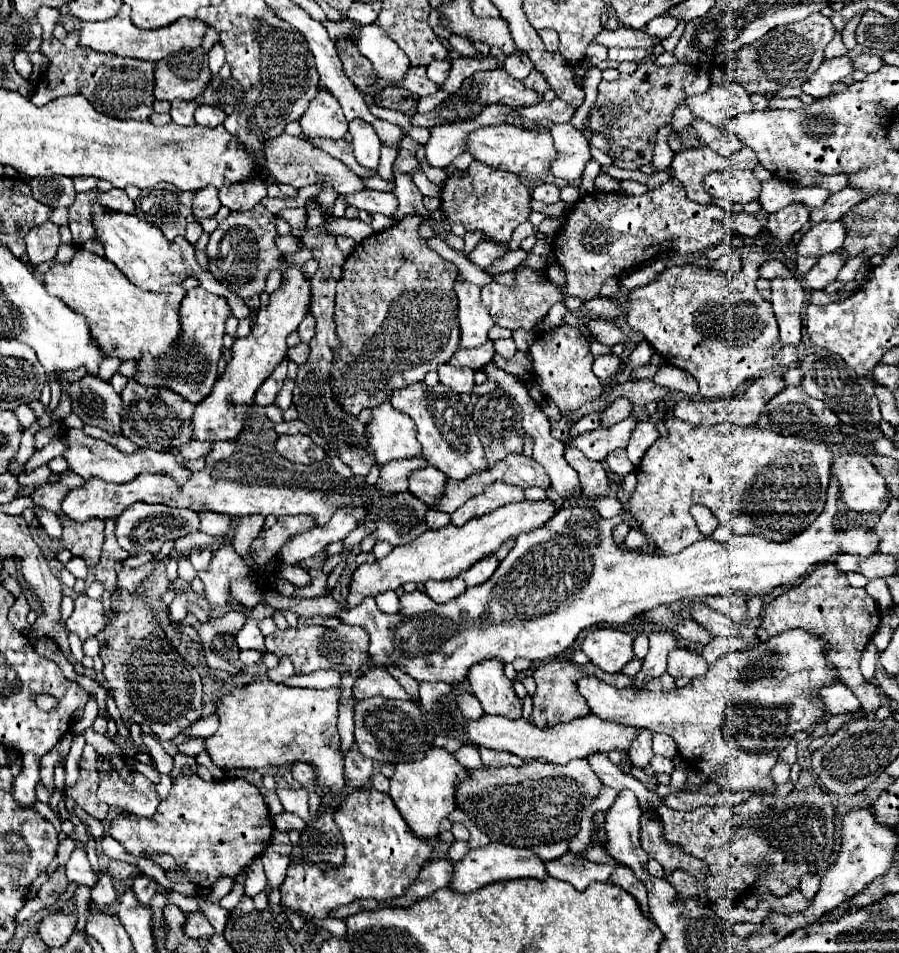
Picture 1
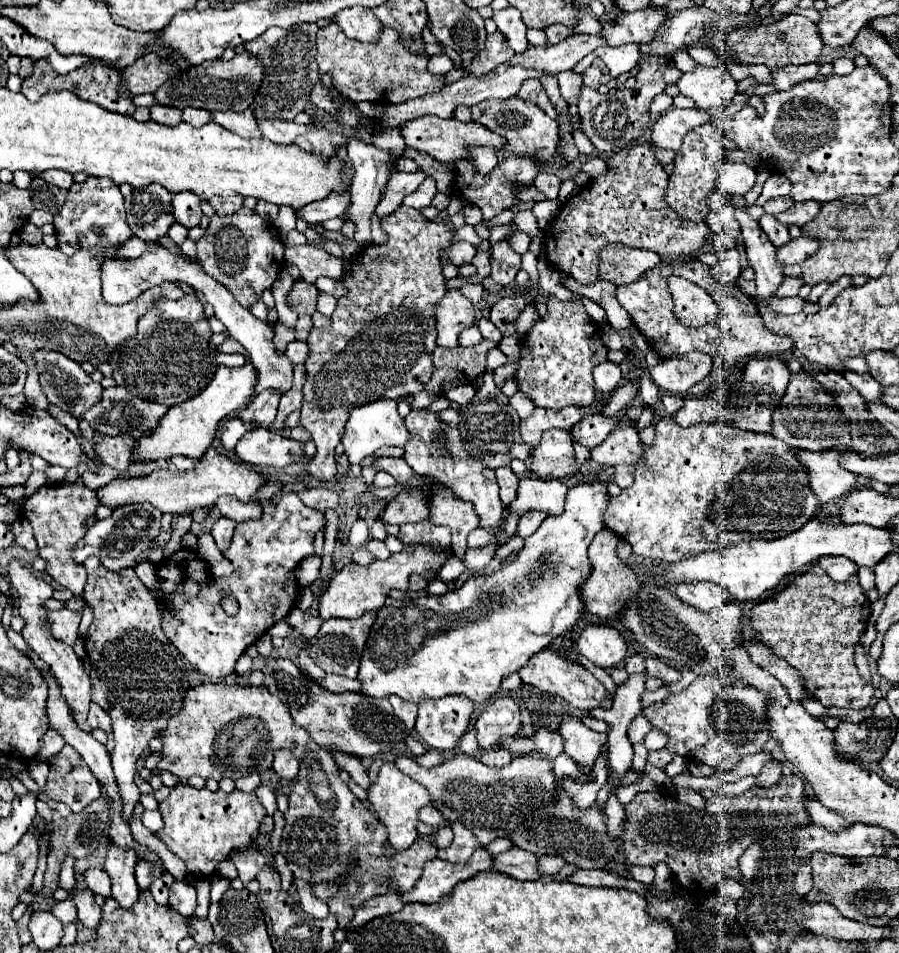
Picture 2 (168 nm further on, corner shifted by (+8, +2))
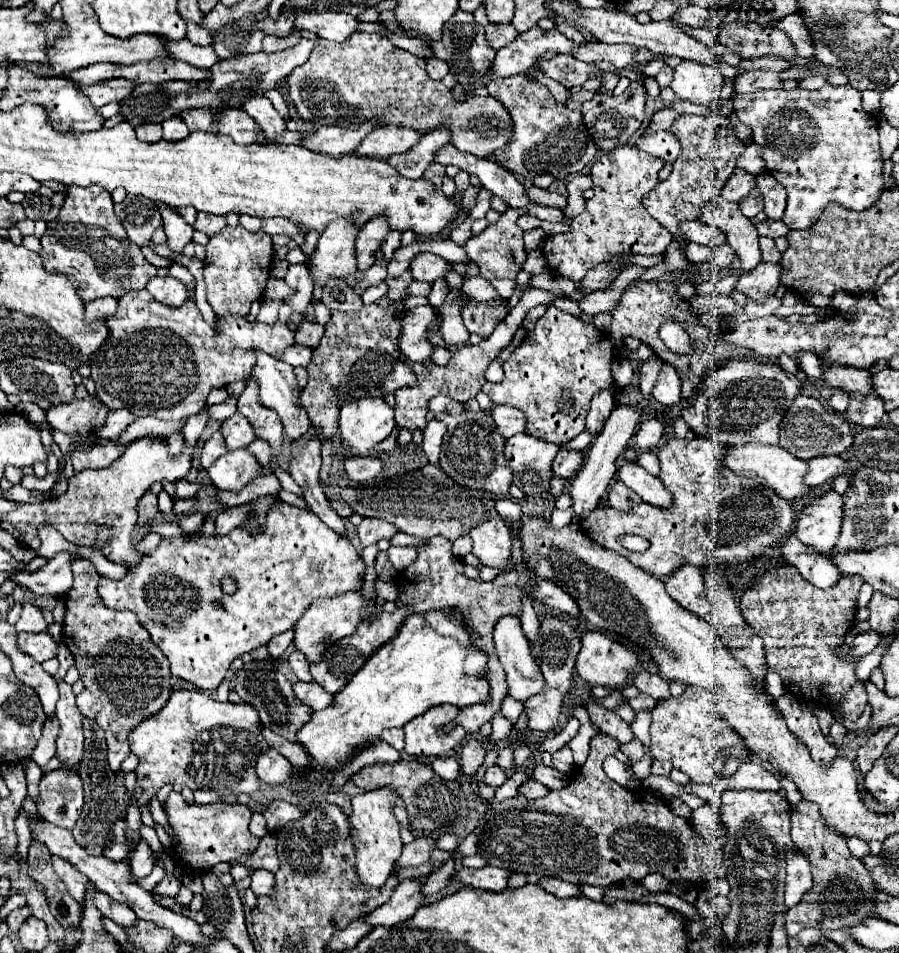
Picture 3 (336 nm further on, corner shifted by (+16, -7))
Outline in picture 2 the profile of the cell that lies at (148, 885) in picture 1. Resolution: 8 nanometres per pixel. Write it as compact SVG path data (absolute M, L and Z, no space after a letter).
M138 863L138 865L136 865L136 883L138 883L138 889L140 889L140 891L146 891L160 875L162 875L162 871L160 871L158 867L152 869L152 865Z

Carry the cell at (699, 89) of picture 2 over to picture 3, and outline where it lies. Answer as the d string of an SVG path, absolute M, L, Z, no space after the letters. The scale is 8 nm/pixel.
M680 62L674 68L674 78L670 86L674 94L682 100L690 100L700 106L718 106L722 84L724 78L716 66Z

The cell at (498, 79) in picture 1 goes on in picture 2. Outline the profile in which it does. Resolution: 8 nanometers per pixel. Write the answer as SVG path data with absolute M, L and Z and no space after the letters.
M496 31L494 35L488 35L486 47L472 59L470 75L484 77L484 75L496 71L496 67L502 65L504 61L508 61L512 55L514 55L512 49L508 45L504 45L504 37L500 37L500 31Z

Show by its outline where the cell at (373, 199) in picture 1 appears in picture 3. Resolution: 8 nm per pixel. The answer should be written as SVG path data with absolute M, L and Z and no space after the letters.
M268 218L262 222L262 232L274 236L274 234L286 234L286 236L294 236L300 234L300 230L296 230L296 226L292 226L292 222L288 222L286 218Z

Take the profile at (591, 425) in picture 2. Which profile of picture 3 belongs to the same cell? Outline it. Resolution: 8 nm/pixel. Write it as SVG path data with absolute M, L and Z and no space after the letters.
M560 450L552 462L552 476L556 478L564 478L570 480L574 478L574 474L580 470L582 466L582 452L568 452L568 450Z

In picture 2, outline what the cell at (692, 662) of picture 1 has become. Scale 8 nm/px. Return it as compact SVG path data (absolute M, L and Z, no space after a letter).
M648 657L646 671L648 671L648 675L658 677L660 681L666 681L666 683L676 683L680 679L680 671L670 667L668 663L664 663L660 657Z

